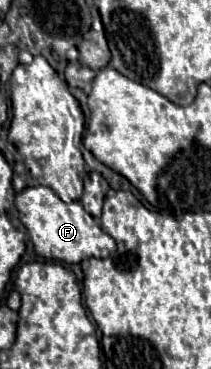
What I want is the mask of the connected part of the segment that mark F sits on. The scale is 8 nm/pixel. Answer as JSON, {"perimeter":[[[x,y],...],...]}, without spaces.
{"perimeter":[[[26,187],[16,195],[16,209],[20,213],[20,221],[28,229],[28,235],[34,243],[34,251],[44,259],[72,265],[90,257],[104,259],[116,251],[114,239],[102,231],[96,219],[90,213],[86,213],[78,201],[64,203],[50,187]]]}

